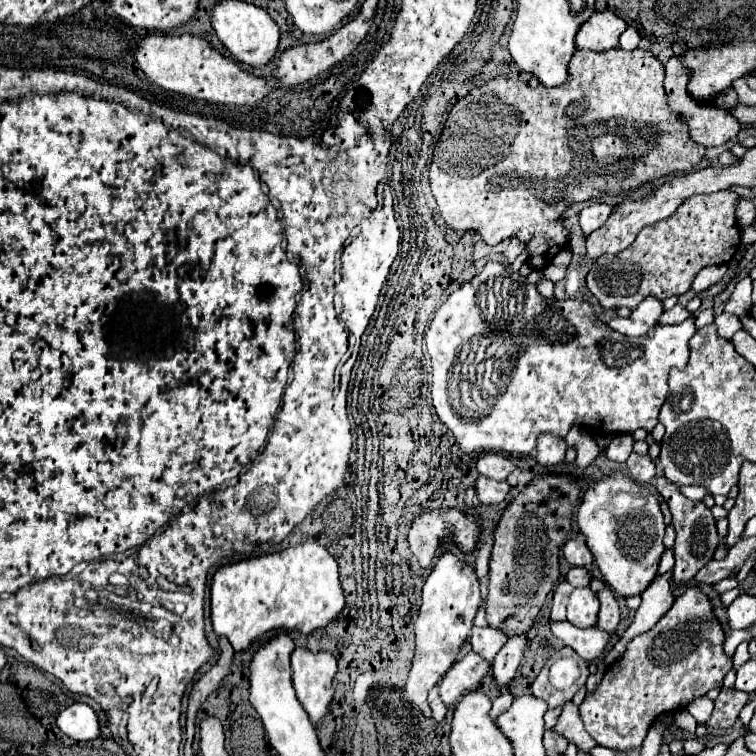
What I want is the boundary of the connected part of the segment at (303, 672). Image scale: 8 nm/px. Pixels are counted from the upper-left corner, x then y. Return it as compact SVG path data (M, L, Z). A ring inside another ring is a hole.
M295 648L291 654L291 670L297 698L309 714L313 726L317 726L331 708L335 694L333 678L337 674L337 660L329 652Z

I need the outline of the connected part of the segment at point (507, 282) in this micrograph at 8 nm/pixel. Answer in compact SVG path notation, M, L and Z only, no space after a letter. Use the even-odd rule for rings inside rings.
M491 262L483 268L481 274L477 274L471 282L463 284L459 290L455 290L445 304L439 306L439 310L435 312L431 326L427 330L427 352L431 356L431 364L433 364L433 386L431 386L431 398L433 398L433 406L437 410L437 416L441 418L441 422L453 432L459 448L469 454L469 456L479 456L485 452L519 452L519 454L531 454L535 450L537 444L537 436L547 432L547 434L555 434L559 438L565 438L567 432L573 426L579 428L589 428L589 432L593 434L603 434L603 436L613 436L613 434L627 434L627 432L635 432L639 428L651 432L657 424L657 416L659 410L665 402L667 396L667 380L669 380L669 372L673 368L685 368L687 366L687 356L689 356L689 340L691 336L695 336L697 328L695 328L695 316L689 316L685 322L675 324L675 326L655 326L651 328L651 332L647 332L645 336L639 338L629 338L623 336L615 330L611 330L605 322L601 322L593 310L593 306L585 300L545 300L539 290L527 282L525 276L521 276L519 272L513 272L511 268L505 268L497 262ZM453 366L453 374L449 382L443 382L443 368Z

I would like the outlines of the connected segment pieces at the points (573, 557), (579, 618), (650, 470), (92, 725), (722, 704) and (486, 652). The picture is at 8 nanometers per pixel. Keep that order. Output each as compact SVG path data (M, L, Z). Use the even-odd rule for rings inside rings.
M571 538L565 542L563 546L563 556L567 558L569 564L573 566L589 566L593 562L593 556L591 556L591 550L587 548L587 544L583 540L577 540L577 538Z
M579 588L573 590L569 604L567 604L567 620L579 628L587 628L595 624L593 618L593 602L597 602L597 612L599 612L599 598L595 596L595 592L591 592L591 588Z
M633 452L627 458L627 468L629 468L629 476L639 484L647 484L655 476L653 460L649 456L639 456L637 452Z
M73 704L57 714L61 732L77 742L89 742L101 738L101 722L89 704Z
M721 688L719 698L715 700L715 710L707 722L711 728L731 728L737 720L741 708L749 702L749 694L741 690L725 690Z
M473 626L473 632L471 632L471 644L473 644L473 650L479 652L485 660L493 660L495 654L501 650L501 646L505 644L507 636L503 636L503 632L499 632L497 628L479 628L479 626Z

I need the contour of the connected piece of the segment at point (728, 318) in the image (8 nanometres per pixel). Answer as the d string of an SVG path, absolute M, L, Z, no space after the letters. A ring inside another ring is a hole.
M721 314L715 318L715 326L717 326L717 332L721 338L725 340L731 340L731 336L741 328L741 322L737 316L731 316L731 314Z

